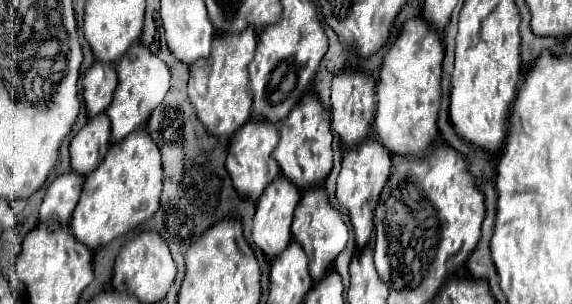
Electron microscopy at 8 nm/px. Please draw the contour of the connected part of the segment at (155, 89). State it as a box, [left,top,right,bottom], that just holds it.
[107,42,169,142]

